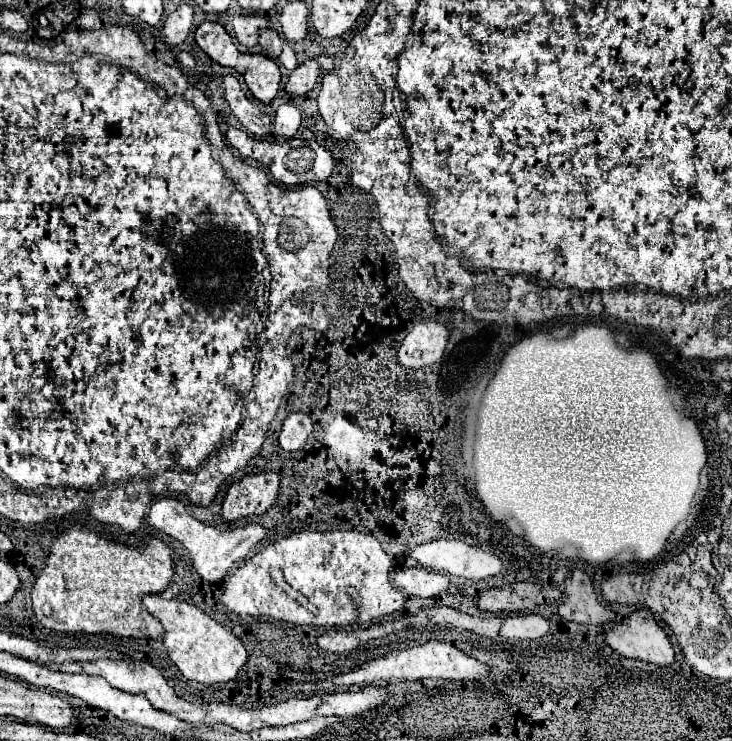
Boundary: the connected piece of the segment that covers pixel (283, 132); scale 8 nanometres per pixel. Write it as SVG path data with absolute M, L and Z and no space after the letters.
M286 103L286 105L280 105L278 111L276 111L276 119L274 119L274 133L278 137L284 137L284 139L290 139L296 135L300 127L300 111L296 105L292 103Z

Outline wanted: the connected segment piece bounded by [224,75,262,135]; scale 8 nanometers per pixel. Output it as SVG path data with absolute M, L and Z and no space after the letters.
M226 75L224 89L226 89L226 101L232 107L236 119L248 125L248 131L252 135L262 135L262 111L246 97L246 93L240 87L240 81L234 75Z

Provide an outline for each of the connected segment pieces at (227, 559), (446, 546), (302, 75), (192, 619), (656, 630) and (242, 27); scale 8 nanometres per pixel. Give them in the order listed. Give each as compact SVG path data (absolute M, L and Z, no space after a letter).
M164 497L160 499L158 503L154 503L154 507L150 509L150 515L148 515L148 525L160 529L162 533L174 537L176 541L180 541L188 551L190 551L190 557L192 557L192 565L196 569L196 573L208 581L208 583L220 583L230 567L238 561L242 561L250 549L262 541L262 537L266 537L266 529L258 523L248 523L246 527L240 527L240 529L216 529L216 527L210 527L198 519L194 519L188 511L186 511L186 505L178 499L172 499L172 497Z
M436 539L416 547L416 551L412 549L410 553L426 567L464 579L486 579L498 575L504 567L496 555L458 539Z
M308 59L290 73L290 79L286 83L286 91L290 95L306 95L308 91L312 91L318 77L320 77L318 59Z
M146 595L142 603L164 625L164 647L186 679L198 681L202 685L228 683L248 661L248 651L240 649L240 639L198 607L178 599L168 601L162 595Z
M648 609L630 613L606 631L606 643L624 657L654 663L658 667L674 663L674 647Z
M240 15L232 19L232 29L240 45L254 47L258 43L258 35L262 29L268 27L268 21L264 17L256 15Z

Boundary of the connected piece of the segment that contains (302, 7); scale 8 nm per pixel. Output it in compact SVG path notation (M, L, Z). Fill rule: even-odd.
M304 1L288 3L280 13L280 25L288 41L302 41L308 35L308 7Z

